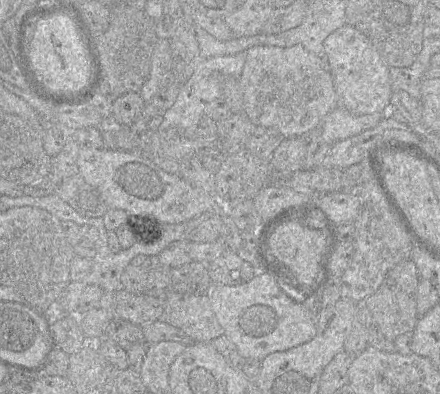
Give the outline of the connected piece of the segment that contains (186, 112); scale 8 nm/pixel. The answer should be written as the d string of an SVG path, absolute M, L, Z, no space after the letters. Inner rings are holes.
M246 52L234 55L200 58L191 78L179 88L175 103L164 112L159 130L175 127L185 138L195 138L200 120L205 116L206 106L218 98L222 98L221 76L239 77L246 59Z

